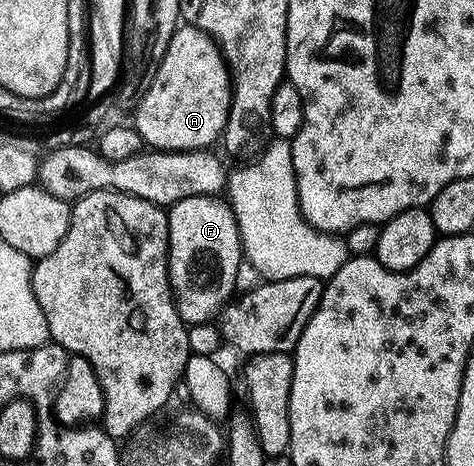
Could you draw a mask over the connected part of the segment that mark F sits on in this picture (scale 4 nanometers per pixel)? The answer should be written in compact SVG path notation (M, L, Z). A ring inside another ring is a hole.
M188 196L178 202L172 203L168 207L169 215L169 289L173 291L173 303L179 312L179 316L187 324L192 323L212 323L214 319L220 315L225 309L227 303L234 297L237 286L237 273L241 270L241 262L243 266L243 251L241 249L241 234L237 231L237 221L233 215L233 208L228 201L220 200L215 196Z

